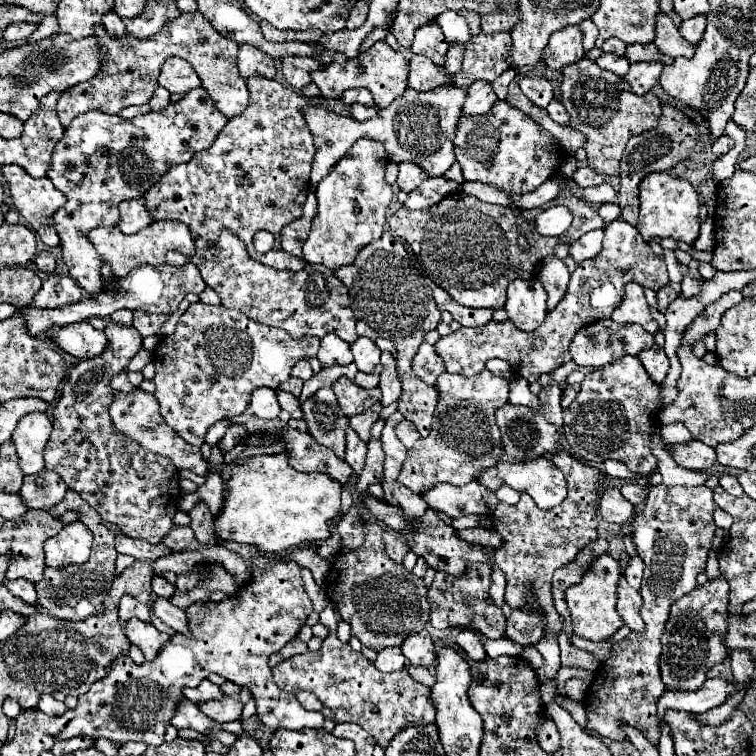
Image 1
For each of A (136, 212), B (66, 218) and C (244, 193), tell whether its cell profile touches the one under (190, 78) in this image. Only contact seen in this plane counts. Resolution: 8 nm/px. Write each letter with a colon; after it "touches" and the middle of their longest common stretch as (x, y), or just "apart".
A: apart
B: touches (192, 88)
C: apart

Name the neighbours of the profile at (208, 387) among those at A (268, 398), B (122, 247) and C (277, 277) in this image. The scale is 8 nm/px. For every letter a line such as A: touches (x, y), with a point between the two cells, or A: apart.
A: touches (257, 388)
B: apart
C: touches (268, 325)

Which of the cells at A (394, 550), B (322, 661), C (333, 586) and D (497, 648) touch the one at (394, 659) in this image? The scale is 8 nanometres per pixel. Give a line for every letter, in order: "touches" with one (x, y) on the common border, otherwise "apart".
A: apart
B: touches (387, 672)
C: touches (388, 647)
D: apart

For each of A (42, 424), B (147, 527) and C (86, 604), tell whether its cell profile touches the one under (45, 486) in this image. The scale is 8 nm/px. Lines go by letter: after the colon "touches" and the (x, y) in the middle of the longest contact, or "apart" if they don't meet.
A: touches (35, 473)
B: touches (59, 476)
C: touches (60, 500)

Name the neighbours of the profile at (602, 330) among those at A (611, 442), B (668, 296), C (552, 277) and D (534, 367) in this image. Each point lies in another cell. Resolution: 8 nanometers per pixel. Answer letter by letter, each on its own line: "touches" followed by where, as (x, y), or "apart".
A: touches (617, 360)
B: apart
C: apart
D: touches (579, 331)

